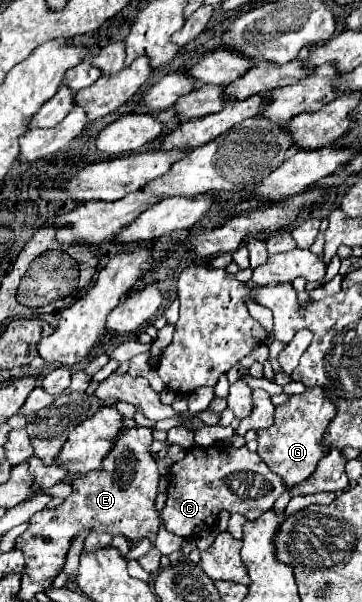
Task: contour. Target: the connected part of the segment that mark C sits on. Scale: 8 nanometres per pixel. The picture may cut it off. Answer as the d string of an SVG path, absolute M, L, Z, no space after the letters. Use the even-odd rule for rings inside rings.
M227 444L220 447L210 446L210 448L192 446L186 454L188 456L184 460L176 462L170 468L168 500L160 512L166 530L180 538L198 536L204 528L212 528L218 520L220 510L226 510L230 514L238 512L244 518L254 520L258 514L270 510L274 502L278 500L278 496L286 490L286 486L282 484L282 478L274 474L260 456L248 450L246 446L238 449ZM240 474L244 474L244 494L236 494L238 490L236 476Z

